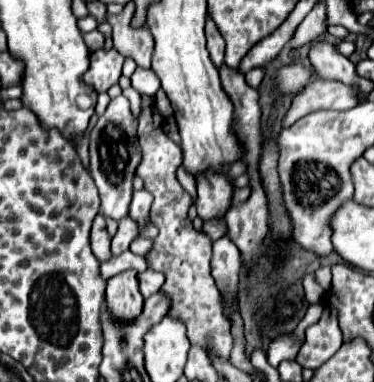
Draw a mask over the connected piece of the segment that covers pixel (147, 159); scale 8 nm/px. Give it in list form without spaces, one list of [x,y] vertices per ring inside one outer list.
[[[143,95],[141,115],[139,115],[139,127],[137,127],[137,139],[141,147],[141,163],[137,165],[135,177],[143,179],[143,189],[153,195],[153,207],[151,207],[151,221],[159,229],[159,235],[155,239],[153,251],[149,251],[147,261],[149,267],[155,271],[165,273],[163,291],[171,299],[169,315],[179,317],[187,325],[187,337],[191,343],[205,345],[205,339],[211,337],[215,349],[229,357],[229,351],[233,347],[233,337],[229,333],[229,319],[223,315],[221,307],[221,293],[211,277],[211,239],[205,233],[197,233],[187,217],[187,211],[191,207],[189,193],[181,187],[177,181],[177,169],[181,165],[181,147],[173,143],[161,129],[163,115],[159,113],[155,105],[155,97]]]

